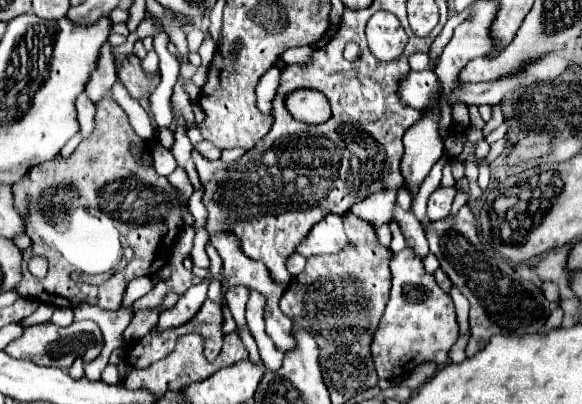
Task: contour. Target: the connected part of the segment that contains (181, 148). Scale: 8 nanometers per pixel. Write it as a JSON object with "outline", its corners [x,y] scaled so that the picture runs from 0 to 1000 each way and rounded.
{"outline":[[[309,295],[309,300],[306,300],[306,314],[302,314],[302,324],[299,324],[302,354],[299,354],[299,364],[296,364],[296,379],[299,379],[302,399],[306,399],[306,408],[320,418],[333,473],[337,473],[337,468],[344,465],[345,450],[337,413],[333,413],[333,399],[330,399],[330,354],[326,354],[320,324],[316,324],[316,309],[320,309],[316,295]]]}

